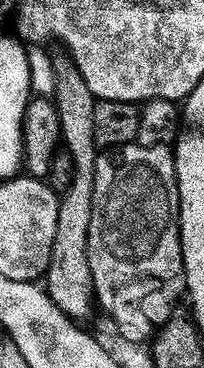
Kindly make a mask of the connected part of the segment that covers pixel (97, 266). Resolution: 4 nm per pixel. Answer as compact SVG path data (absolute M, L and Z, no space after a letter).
M140 139L105 147L97 155L87 240L95 299L132 344L145 343L166 323L176 299L186 292L179 224L184 209L180 146L175 139Z

